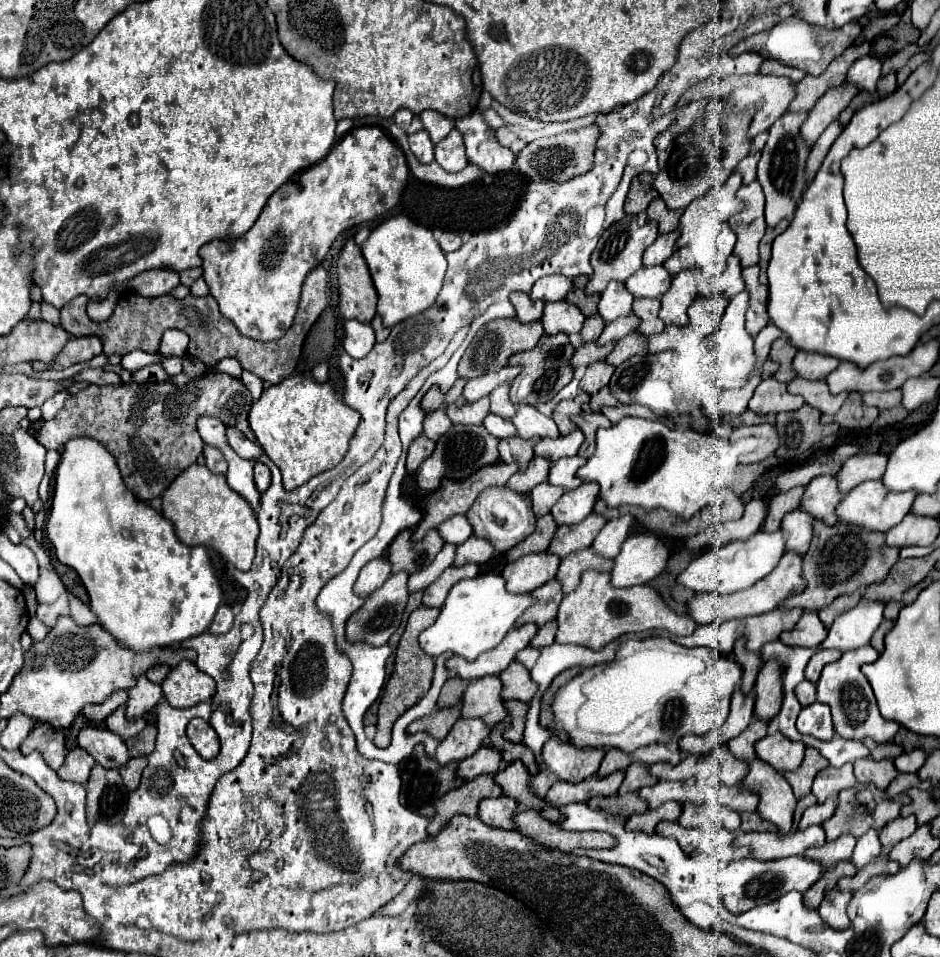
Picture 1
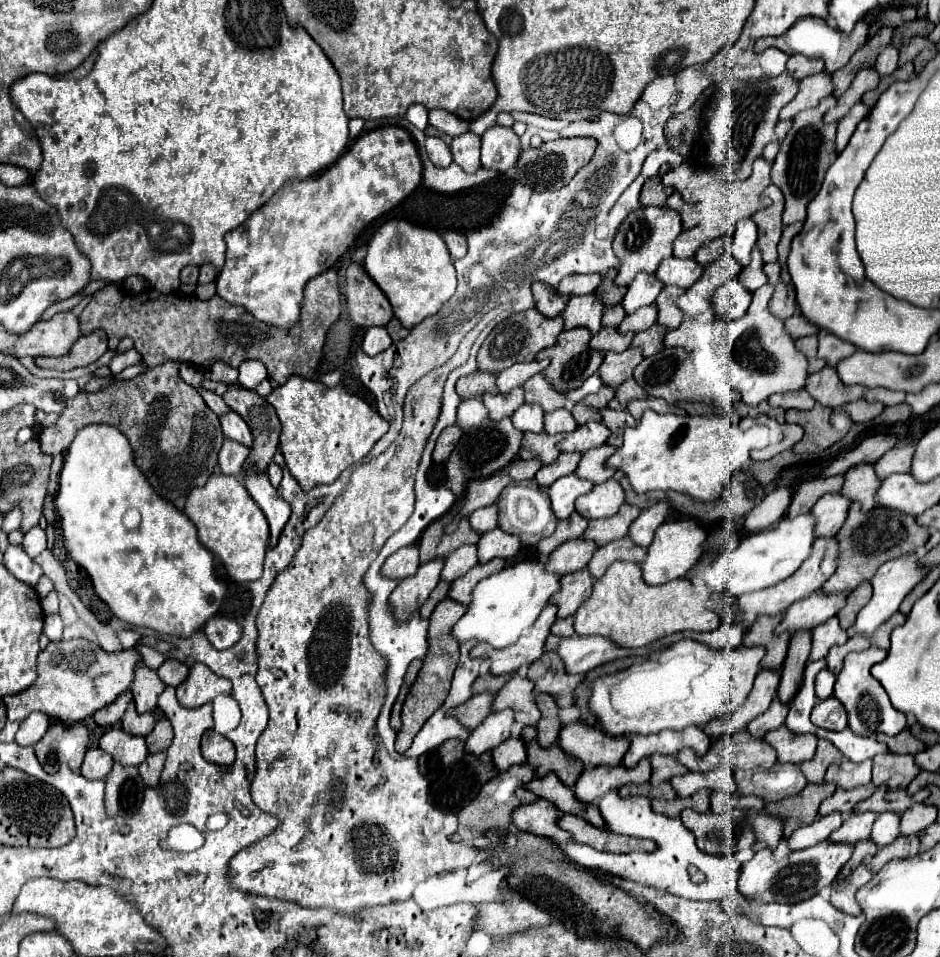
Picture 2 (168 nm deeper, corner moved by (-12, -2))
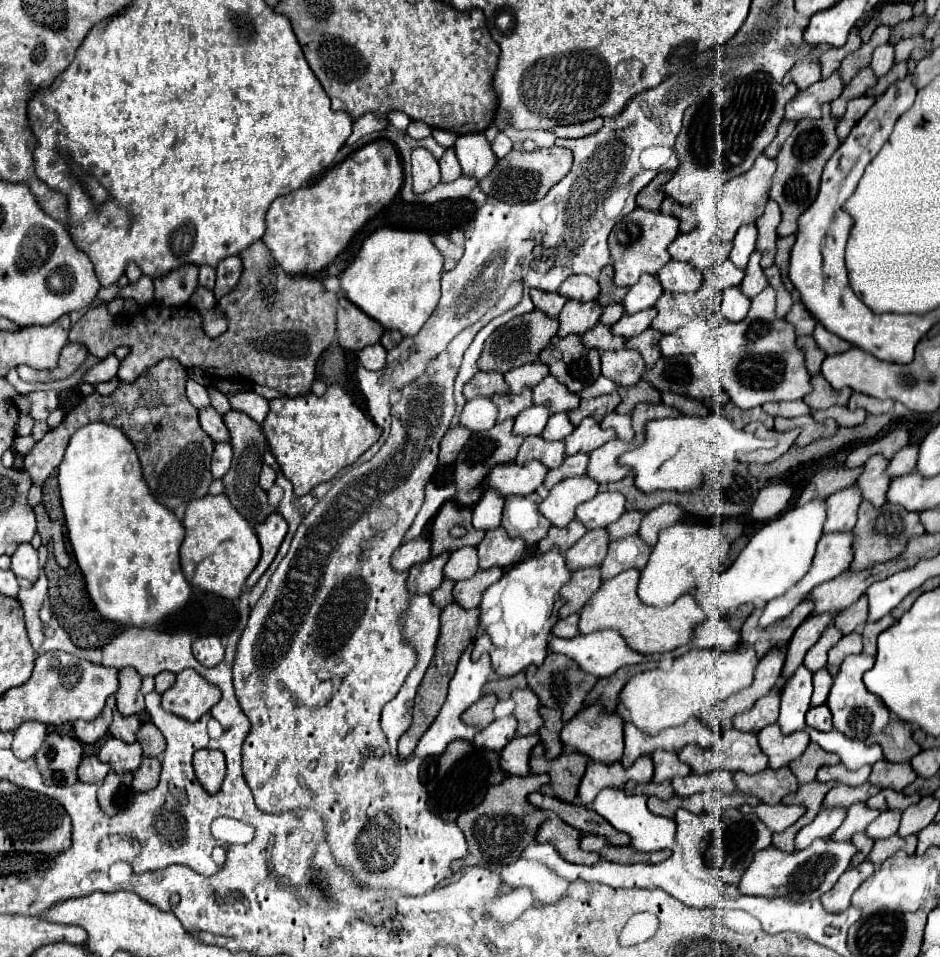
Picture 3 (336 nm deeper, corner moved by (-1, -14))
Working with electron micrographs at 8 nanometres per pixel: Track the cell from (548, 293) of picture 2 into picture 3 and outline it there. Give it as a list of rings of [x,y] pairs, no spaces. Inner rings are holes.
[[[531,289],[531,299],[535,303],[537,309],[547,311],[549,317],[557,317],[563,309],[563,305],[567,303],[567,297],[559,295],[559,293],[547,293],[541,289]]]

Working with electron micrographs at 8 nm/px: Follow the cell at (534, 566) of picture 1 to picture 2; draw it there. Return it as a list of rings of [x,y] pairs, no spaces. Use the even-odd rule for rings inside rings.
[[[572,539],[568,543],[562,543],[556,547],[546,561],[546,571],[562,577],[572,571],[580,571],[586,567],[588,559],[592,557],[592,551],[596,549],[594,543],[586,543],[584,539]]]

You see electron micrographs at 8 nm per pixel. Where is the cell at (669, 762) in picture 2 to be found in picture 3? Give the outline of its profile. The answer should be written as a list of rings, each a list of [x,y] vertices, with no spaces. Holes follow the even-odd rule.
[[[655,751],[651,757],[655,763],[655,775],[653,775],[655,783],[671,781],[677,775],[689,775],[691,773],[687,763],[683,763],[679,759],[677,751]]]

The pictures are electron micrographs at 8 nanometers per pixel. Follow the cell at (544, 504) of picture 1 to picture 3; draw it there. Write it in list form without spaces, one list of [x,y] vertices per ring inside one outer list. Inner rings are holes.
[[[587,475],[569,477],[557,483],[549,497],[541,501],[539,511],[555,525],[567,527],[575,519],[575,507],[593,499],[599,493],[599,483]]]

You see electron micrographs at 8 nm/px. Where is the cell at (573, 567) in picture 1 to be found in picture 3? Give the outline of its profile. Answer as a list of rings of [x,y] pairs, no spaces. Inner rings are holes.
[[[639,535],[611,541],[609,553],[607,553],[605,561],[601,563],[603,581],[607,581],[607,579],[619,575],[621,571],[631,569],[631,567],[641,571],[647,565],[651,551],[653,551],[653,547],[647,545]]]

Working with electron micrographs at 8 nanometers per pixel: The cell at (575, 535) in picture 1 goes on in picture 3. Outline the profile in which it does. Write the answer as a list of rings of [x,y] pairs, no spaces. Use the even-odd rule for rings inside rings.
[[[627,511],[627,513],[623,513],[619,521],[615,521],[613,525],[607,527],[607,531],[611,535],[611,541],[627,537],[627,535],[637,535],[639,525],[643,521],[643,515],[645,515],[645,511]]]

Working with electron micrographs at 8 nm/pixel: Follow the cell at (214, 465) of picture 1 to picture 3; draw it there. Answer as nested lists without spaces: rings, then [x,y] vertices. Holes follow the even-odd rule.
[[[229,443],[215,445],[215,453],[213,453],[213,461],[211,461],[211,471],[213,471],[215,479],[221,479],[229,471],[231,457],[233,457],[233,451],[231,451]]]

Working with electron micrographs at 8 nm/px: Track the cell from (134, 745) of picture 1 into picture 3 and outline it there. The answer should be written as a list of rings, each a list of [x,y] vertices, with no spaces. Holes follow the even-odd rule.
[[[153,723],[141,725],[141,729],[137,731],[137,741],[141,743],[145,757],[161,757],[167,747],[163,733]]]

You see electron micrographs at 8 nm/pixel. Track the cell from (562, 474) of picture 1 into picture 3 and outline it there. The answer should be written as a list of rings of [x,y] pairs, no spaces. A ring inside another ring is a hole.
[[[619,437],[611,439],[609,443],[601,445],[599,449],[589,453],[589,467],[587,467],[587,475],[591,479],[599,479],[599,485],[607,485],[613,481],[623,479],[629,473],[629,467],[619,465],[619,457],[629,451],[639,447],[639,443],[643,443],[645,437],[637,437],[633,441],[623,441]]]

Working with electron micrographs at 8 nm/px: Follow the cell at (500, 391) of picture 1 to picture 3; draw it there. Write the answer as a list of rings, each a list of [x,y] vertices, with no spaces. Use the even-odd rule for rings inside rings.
[[[549,375],[545,381],[541,381],[537,387],[533,387],[533,403],[551,407],[551,413],[559,411],[571,411],[579,405],[579,395],[571,393],[561,381],[557,381],[553,375]]]

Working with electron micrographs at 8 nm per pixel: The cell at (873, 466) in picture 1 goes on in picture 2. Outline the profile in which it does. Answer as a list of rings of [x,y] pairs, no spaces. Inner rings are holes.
[[[914,445],[890,449],[886,455],[882,455],[874,463],[874,471],[876,471],[878,479],[884,481],[892,473],[908,473],[908,467],[912,463],[912,455],[914,455]]]

